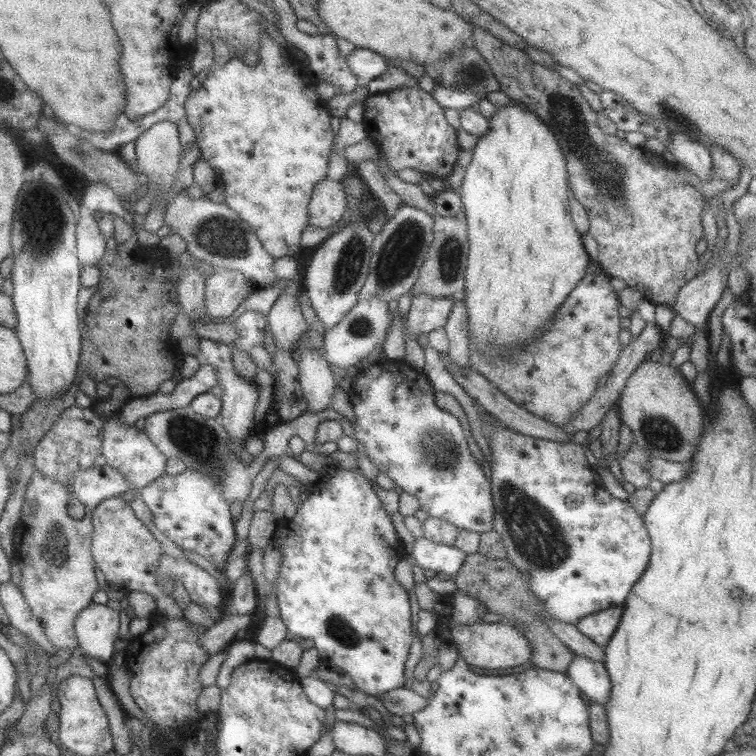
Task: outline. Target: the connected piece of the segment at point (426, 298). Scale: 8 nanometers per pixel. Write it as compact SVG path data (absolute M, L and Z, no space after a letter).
M429 293L412 295L410 308L406 312L403 334L407 332L408 336L417 340L420 332L428 333L435 328L441 328L455 298L454 296L433 297Z

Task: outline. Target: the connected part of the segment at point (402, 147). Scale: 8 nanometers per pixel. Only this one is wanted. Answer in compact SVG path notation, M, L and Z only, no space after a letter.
M405 86L368 95L362 104L367 138L375 145L379 155L384 156L394 173L413 168L427 178L452 177L460 152L456 131L445 120L444 108L435 102L429 91Z

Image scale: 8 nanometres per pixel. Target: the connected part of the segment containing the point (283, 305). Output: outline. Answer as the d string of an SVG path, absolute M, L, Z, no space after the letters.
M286 289L283 294L276 295L276 300L266 317L274 346L283 352L293 350L309 328L301 315L298 301L299 293L300 290L296 295L291 294Z

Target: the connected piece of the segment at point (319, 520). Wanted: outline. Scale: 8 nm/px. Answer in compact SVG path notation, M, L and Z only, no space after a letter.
M337 467L334 474L326 475L317 484L304 484L304 490L307 493L306 500L297 506L292 518L283 518L278 521L270 538L270 543L277 547L281 551L281 555L283 555L281 564L279 564L279 574L277 574L277 578L275 578L273 586L271 586L271 590L275 594L275 603L277 603L279 609L280 620L293 635L301 637L301 639L310 639L312 646L319 653L321 662L341 670L350 679L350 682L357 691L375 697L386 694L389 690L394 690L395 688L406 687L403 666L411 644L411 614L408 594L393 576L395 564L403 558L405 551L393 528L390 516L372 490L371 483L369 483L359 469L351 470Z

